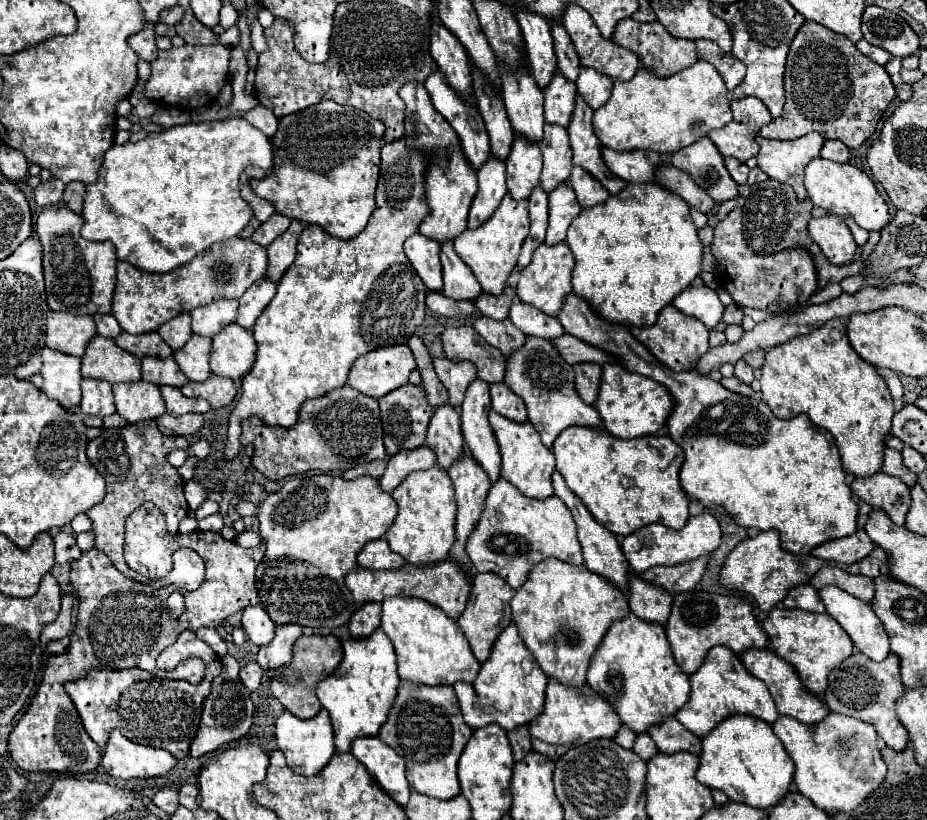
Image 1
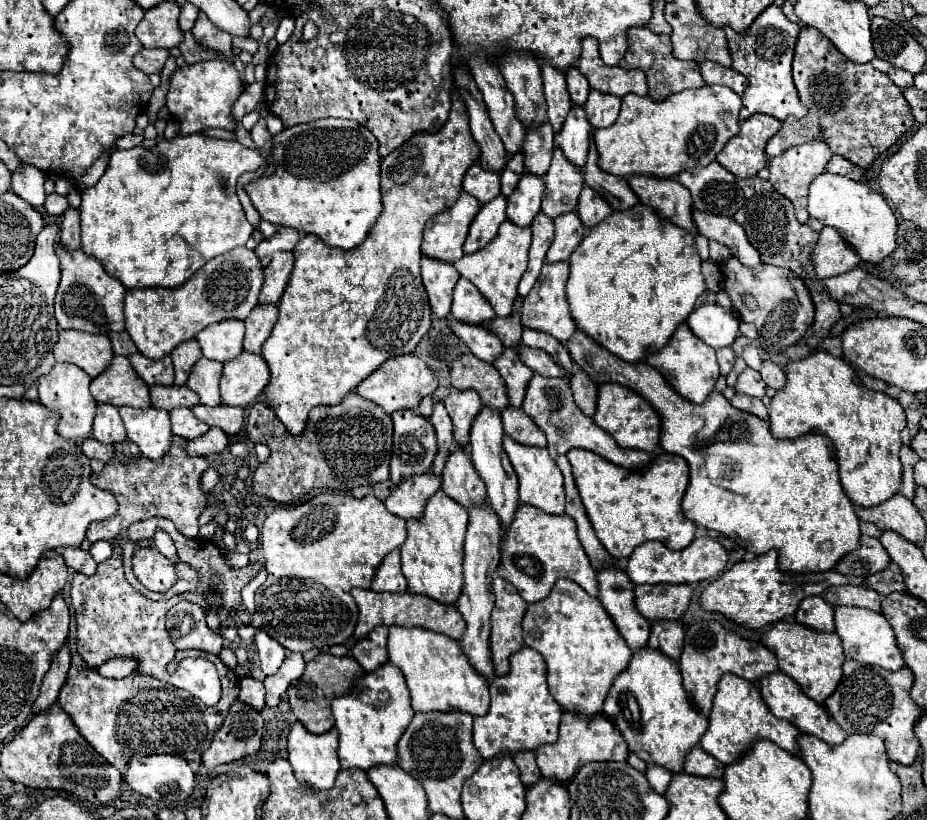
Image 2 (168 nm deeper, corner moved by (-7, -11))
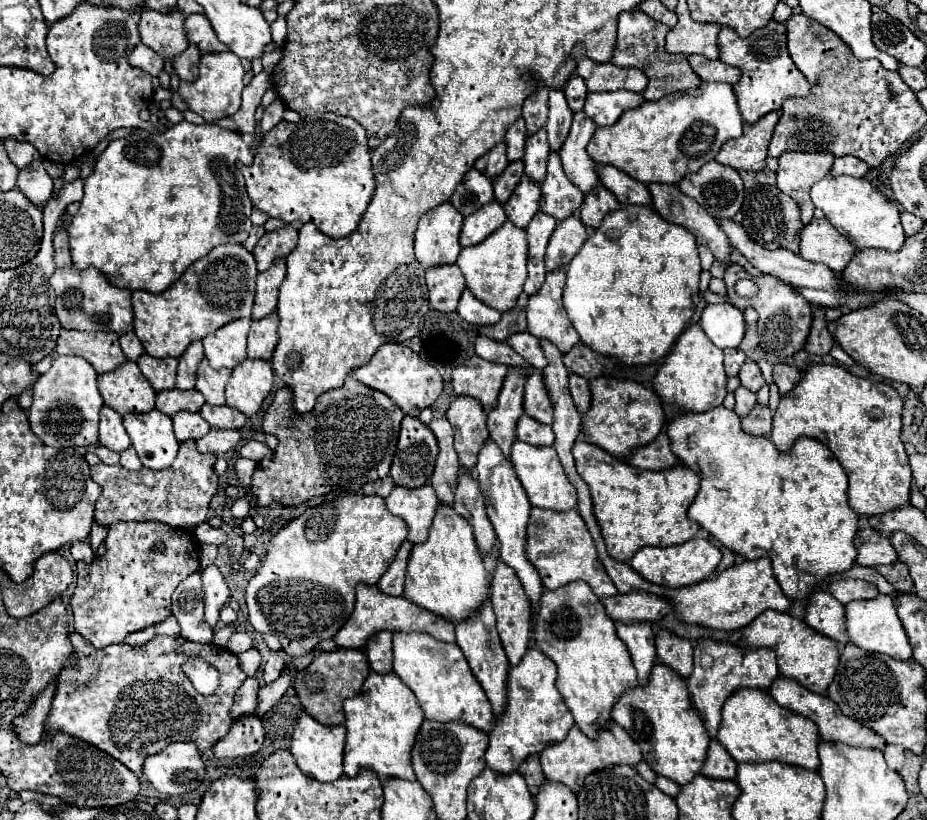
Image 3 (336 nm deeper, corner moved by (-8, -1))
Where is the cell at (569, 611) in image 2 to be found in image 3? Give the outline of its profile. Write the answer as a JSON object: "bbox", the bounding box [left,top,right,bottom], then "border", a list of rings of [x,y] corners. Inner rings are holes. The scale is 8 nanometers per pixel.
{"bbox":[531,580,637,738],"border":[[[579,580],[569,582],[553,592],[543,592],[539,608],[531,620],[531,626],[533,626],[535,646],[557,664],[557,682],[555,684],[567,704],[569,712],[573,714],[575,724],[583,730],[583,734],[593,738],[597,734],[597,730],[611,718],[611,706],[615,704],[615,698],[619,698],[619,694],[627,686],[635,686],[635,682],[637,682],[637,674],[635,674],[633,660],[629,656],[629,648],[625,646],[625,642],[619,640],[619,636],[615,632],[615,624],[607,616],[601,600],[593,594],[593,590],[585,582],[579,582]]]}

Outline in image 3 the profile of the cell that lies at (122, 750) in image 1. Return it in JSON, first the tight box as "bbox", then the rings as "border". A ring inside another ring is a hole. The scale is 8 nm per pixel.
{"bbox":[141,742,205,796],"border":[[[175,742],[165,750],[147,756],[141,778],[163,794],[179,796],[195,790],[205,776],[205,764],[201,754],[191,742]]]}

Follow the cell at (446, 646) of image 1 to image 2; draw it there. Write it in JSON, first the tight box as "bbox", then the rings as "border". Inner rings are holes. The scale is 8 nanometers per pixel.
{"bbox":[388,626,488,716],"border":[[[392,626],[388,652],[390,664],[400,668],[406,678],[414,712],[466,712],[472,716],[484,716],[488,712],[488,682],[470,666],[456,640],[422,628]]]}

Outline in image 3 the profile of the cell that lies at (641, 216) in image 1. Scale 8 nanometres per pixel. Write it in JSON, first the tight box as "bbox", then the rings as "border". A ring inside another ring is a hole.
{"bbox":[563,204,699,366],"border":[[[627,204],[609,212],[569,262],[563,304],[581,342],[595,352],[613,356],[625,366],[661,362],[693,316],[693,298],[699,294],[699,274],[697,242],[687,228],[663,220],[651,206]]]}

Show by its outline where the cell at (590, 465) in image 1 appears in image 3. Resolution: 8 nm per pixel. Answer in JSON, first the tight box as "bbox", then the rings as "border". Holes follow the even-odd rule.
{"bbox":[573,440,699,562],"border":[[[585,440],[573,444],[573,458],[579,476],[591,490],[593,512],[611,558],[629,562],[641,546],[683,544],[699,530],[699,524],[687,518],[687,508],[699,492],[699,474],[687,464],[679,462],[667,470],[639,470]]]}

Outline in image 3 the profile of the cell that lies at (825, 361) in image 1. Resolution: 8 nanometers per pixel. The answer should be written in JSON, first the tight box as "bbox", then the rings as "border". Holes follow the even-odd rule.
{"bbox":[771,364,911,516],"border":[[[809,364],[799,384],[791,392],[781,396],[781,402],[773,416],[771,440],[779,450],[789,450],[791,444],[801,436],[823,442],[835,454],[849,476],[849,506],[857,514],[875,516],[909,504],[911,468],[901,442],[901,416],[903,400],[893,386],[885,382],[879,382],[879,386],[875,386],[869,378],[853,376],[837,364]]]}

